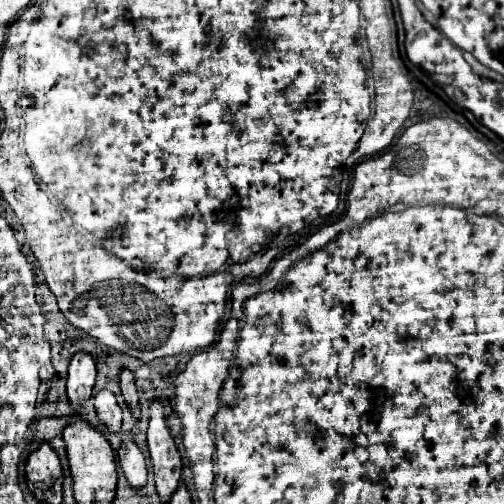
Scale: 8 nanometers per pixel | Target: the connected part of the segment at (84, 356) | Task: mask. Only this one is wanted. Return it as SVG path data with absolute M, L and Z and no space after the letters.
M76 352L68 366L68 398L72 404L82 404L92 396L92 386L96 380L96 364L88 352Z

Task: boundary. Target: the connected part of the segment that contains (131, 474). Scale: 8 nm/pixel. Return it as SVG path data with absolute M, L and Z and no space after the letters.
M130 434L122 442L122 446L118 450L118 458L120 458L120 466L122 466L130 486L142 488L146 484L146 458L144 458L142 450L136 446L136 442L130 438Z

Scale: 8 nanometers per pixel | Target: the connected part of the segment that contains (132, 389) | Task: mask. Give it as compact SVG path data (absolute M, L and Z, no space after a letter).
M128 368L120 370L120 388L122 388L122 396L126 400L126 404L130 406L134 418L140 418L140 410L138 410L138 394L136 394L136 386L134 386L134 372Z

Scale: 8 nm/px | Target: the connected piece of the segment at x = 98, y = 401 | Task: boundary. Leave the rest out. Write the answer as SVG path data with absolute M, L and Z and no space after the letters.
M100 390L94 396L94 406L98 412L98 418L102 424L106 424L110 430L118 432L120 424L122 424L122 410L118 406L116 396L110 390Z

